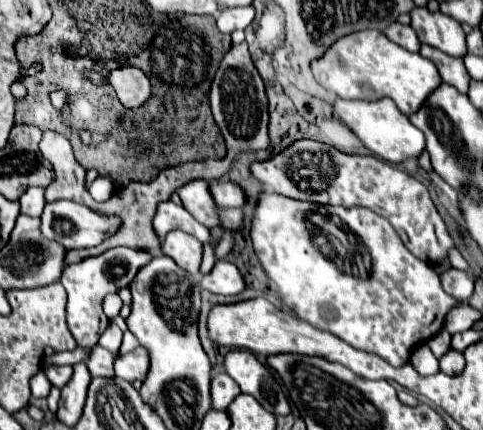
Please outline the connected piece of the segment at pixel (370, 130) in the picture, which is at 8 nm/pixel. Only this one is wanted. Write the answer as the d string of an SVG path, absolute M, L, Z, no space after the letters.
M336 98L332 102L332 110L362 140L362 144L370 152L384 158L386 162L398 164L398 162L402 162L404 158L410 158L410 156L418 158L420 152L424 150L424 134L408 120L406 114L402 114L398 110L398 106L394 104L392 98L380 98L380 100L374 100L374 102Z

